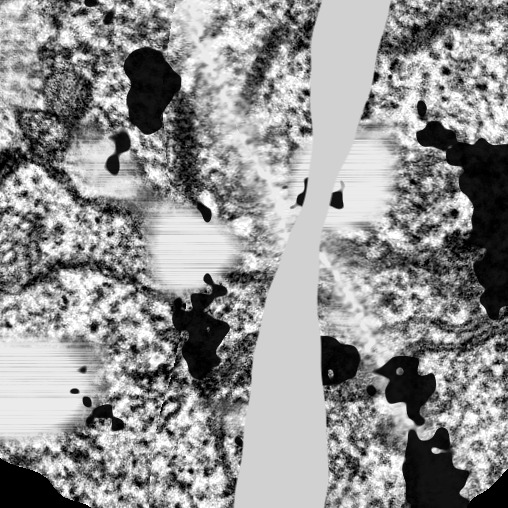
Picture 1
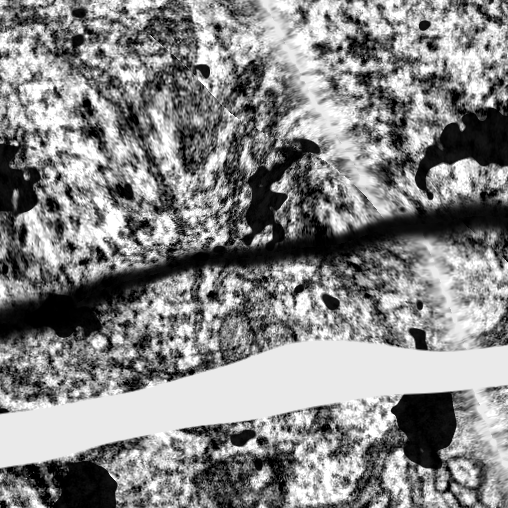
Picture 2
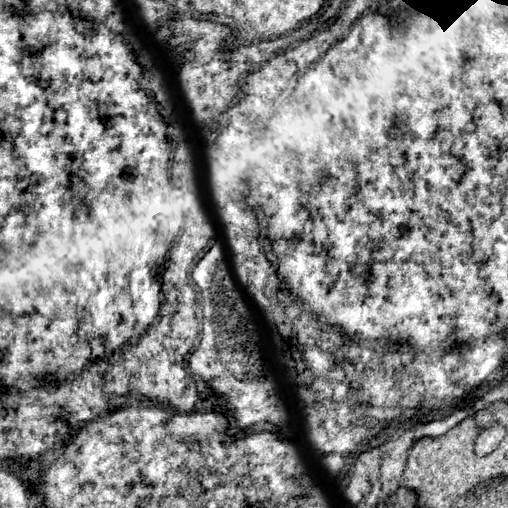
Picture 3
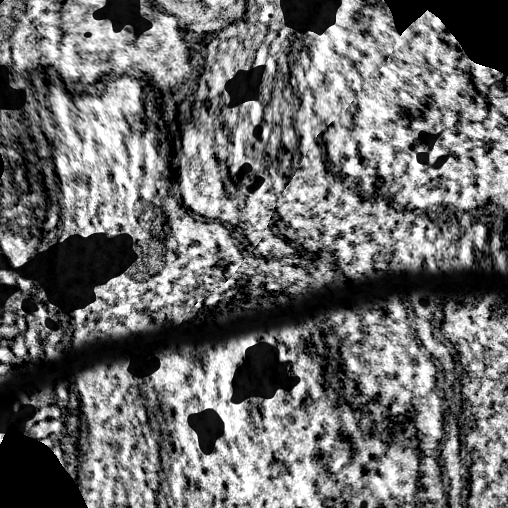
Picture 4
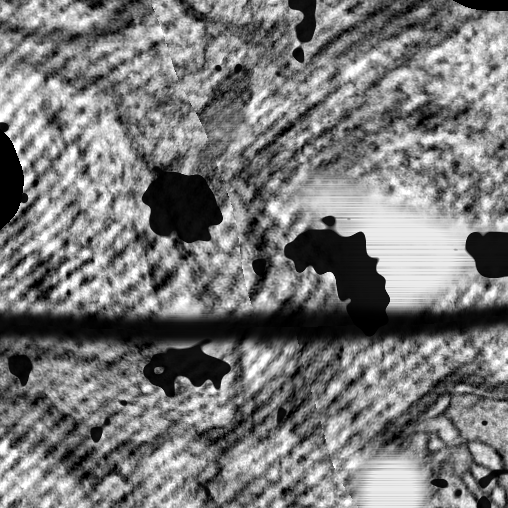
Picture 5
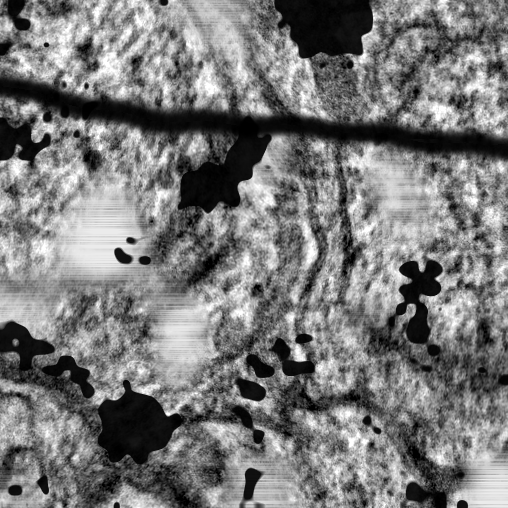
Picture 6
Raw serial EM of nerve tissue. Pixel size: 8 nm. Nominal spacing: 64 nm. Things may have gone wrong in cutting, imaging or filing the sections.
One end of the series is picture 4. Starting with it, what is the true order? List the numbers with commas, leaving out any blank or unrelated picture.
4, 1, 5, 2, 6, 3

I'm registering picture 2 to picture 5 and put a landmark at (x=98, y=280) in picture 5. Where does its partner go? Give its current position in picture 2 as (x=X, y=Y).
(x=69, y=230)

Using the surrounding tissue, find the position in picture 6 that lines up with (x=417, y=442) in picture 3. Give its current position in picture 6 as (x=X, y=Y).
(x=23, y=401)

